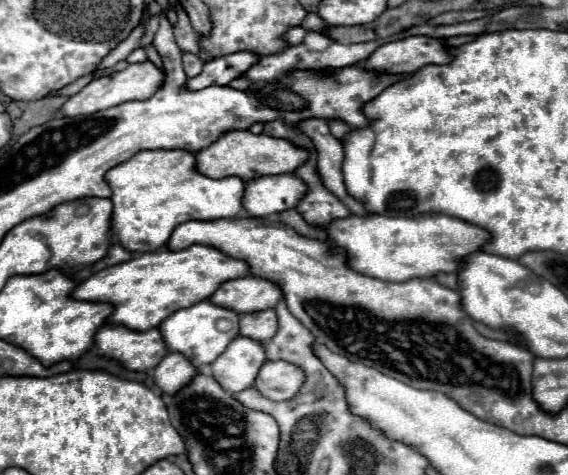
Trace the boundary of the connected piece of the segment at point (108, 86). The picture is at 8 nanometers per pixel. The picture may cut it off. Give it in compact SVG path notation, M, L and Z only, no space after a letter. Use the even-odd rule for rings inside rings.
M150 60L140 62L140 64L130 64L122 72L92 80L84 90L74 94L64 104L64 114L66 116L82 116L82 114L94 114L98 110L106 110L106 108L118 106L118 104L128 102L128 100L148 100L162 84L164 84L164 72L158 66L154 66Z

